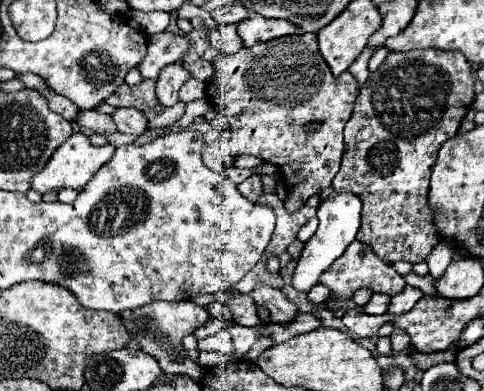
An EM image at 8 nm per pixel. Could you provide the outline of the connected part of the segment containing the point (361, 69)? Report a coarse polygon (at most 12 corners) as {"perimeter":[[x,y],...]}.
{"perimeter":[[372,49],[364,53],[348,67],[358,81],[358,87],[368,79],[368,57]]}

